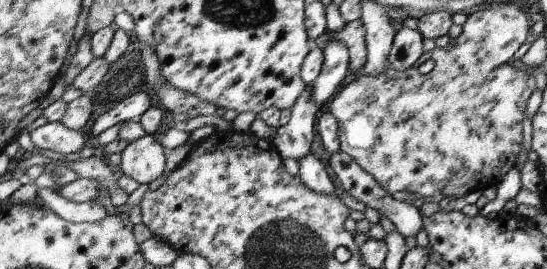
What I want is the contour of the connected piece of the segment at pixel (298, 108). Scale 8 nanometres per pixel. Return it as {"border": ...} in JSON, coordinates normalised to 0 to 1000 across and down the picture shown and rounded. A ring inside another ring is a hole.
{"border":[[[559,316],[559,338],[545,361],[530,409],[534,424],[528,450],[506,480],[499,524],[517,591],[547,599],[569,561],[578,450],[589,409],[569,361],[567,316]]]}

